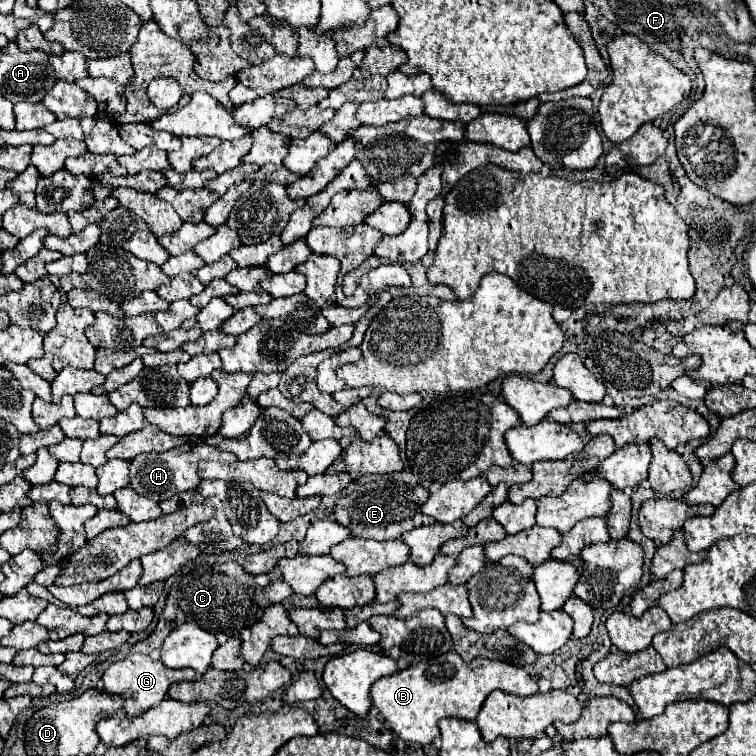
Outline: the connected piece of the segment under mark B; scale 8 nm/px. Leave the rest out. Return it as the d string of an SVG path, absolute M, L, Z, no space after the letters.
M449 651L441 657L409 665L395 675L375 681L371 687L371 699L397 737L419 745L429 745L439 735L439 719L461 717L467 721L475 721L483 701L495 689L503 689L505 693L521 697L539 693L537 679L527 675L523 667L487 659L473 659L471 663L467 663L459 653Z

